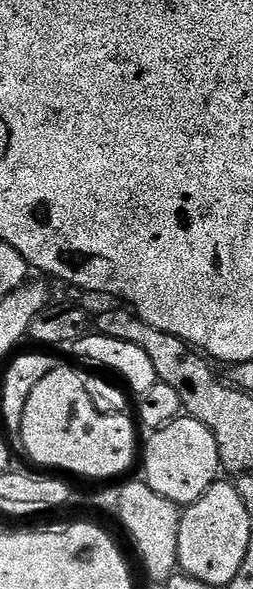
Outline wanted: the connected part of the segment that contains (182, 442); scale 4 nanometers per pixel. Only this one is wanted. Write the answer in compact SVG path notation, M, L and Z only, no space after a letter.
M180 417L148 435L147 448L141 451L141 467L143 463L142 478L153 493L161 493L161 497L180 505L196 503L220 478L217 441L201 421Z

